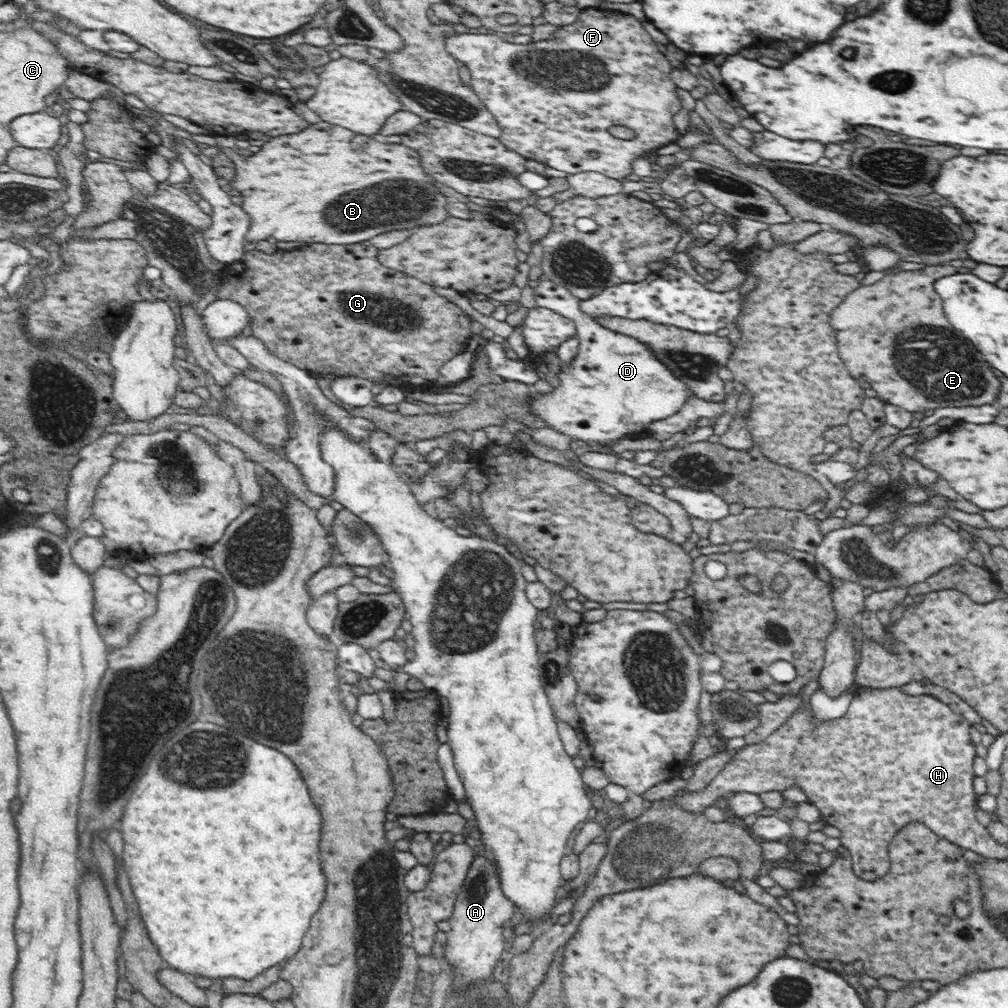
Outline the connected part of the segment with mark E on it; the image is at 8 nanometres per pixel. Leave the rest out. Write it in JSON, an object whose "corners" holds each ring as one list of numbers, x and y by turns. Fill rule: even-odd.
{"corners":[[927,265,922,270,912,270,912,272,898,272,898,274,888,274,882,280,872,283,871,286,860,286,857,290,850,292,846,299,834,308,830,316,829,323,833,328,835,340,837,341,838,352,843,364,854,378,862,378,867,383,872,385,871,388,876,390,877,397,885,403,890,403,898,408,902,408,910,412,923,412,928,409,936,409,938,407,963,407,963,406,982,406,983,404,994,404,998,398,1001,383,999,378,994,376,991,365,984,360,982,353,973,345,971,340,956,330,949,324,943,310,942,298,935,290,935,284,940,278,957,274,958,269,954,266,946,265]]}

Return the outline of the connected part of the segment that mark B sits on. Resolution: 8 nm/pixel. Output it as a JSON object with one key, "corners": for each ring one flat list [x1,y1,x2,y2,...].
{"corners":[[321,121,294,134,267,138,261,149,249,157,238,155,235,150,236,147,220,148,234,161,236,178,229,185,240,191,242,210,250,219,246,244,268,241,269,238,282,242,340,246,368,243,374,236,392,230,413,230,420,226,442,224,448,216,446,207,451,199,432,185,434,180,421,168,420,154,402,143,386,143,377,136,356,134,341,126]]}

